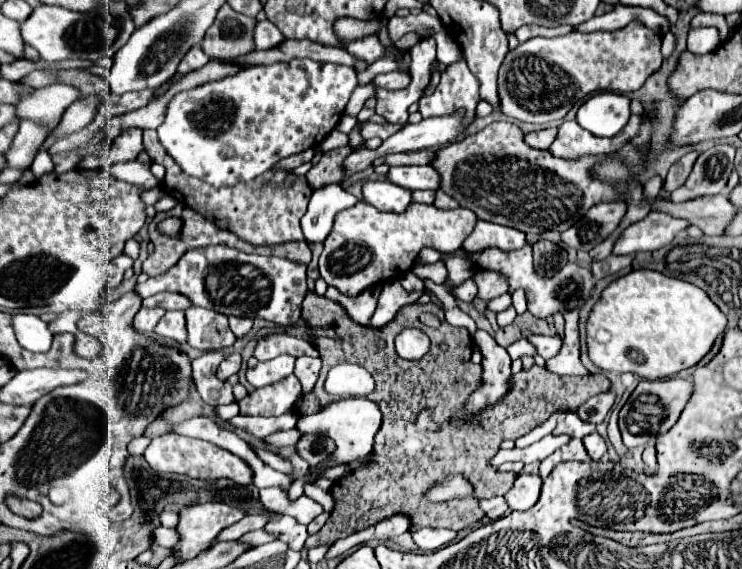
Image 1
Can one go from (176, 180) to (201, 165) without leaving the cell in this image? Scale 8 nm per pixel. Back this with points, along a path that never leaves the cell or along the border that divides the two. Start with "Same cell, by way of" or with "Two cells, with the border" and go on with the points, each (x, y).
Two cells, with the border (156, 130), (162, 147), (164, 147), (166, 153), (172, 157), (184, 173), (217, 188), (248, 184), (250, 181), (255, 180), (255, 178), (274, 168)

